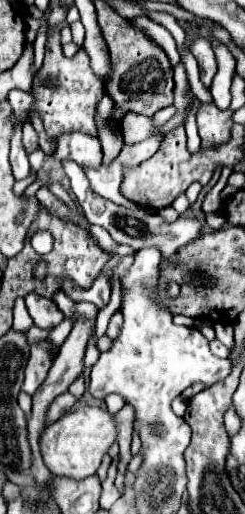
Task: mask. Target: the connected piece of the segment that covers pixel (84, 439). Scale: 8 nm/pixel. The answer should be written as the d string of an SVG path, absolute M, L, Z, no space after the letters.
M80 407L66 413L62 419L44 429L40 437L40 451L52 475L80 481L96 473L102 457L108 453L114 441L116 441L114 415L98 407Z

